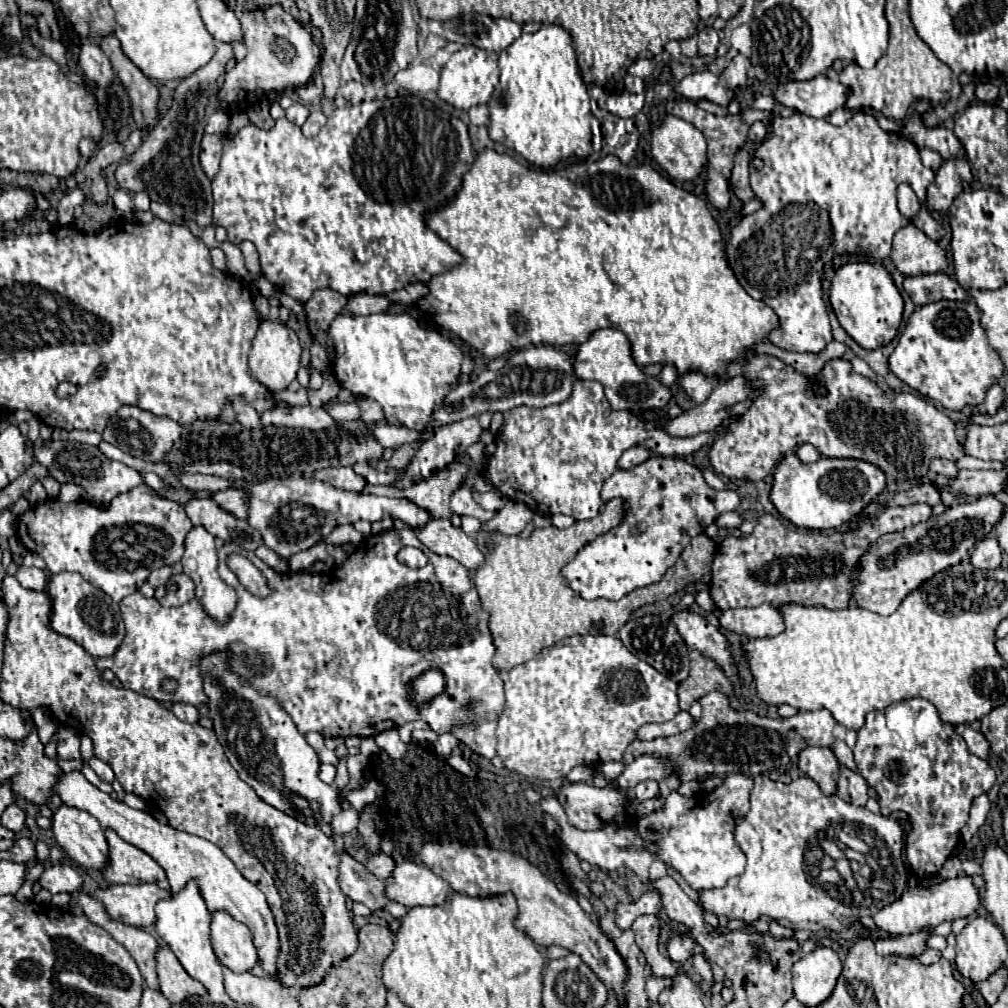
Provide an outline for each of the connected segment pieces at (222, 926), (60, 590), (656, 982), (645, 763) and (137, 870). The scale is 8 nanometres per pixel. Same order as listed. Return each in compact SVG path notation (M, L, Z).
M217 911L211 919L211 945L217 959L233 973L251 971L257 963L257 949L247 925Z
M57 573L47 583L47 593L53 601L51 611L51 627L63 635L79 643L93 657L109 657L119 647L125 627L119 615L119 607L109 601L107 593L101 593L95 585L85 581L79 573Z
M649 977L647 979L647 987L645 987L645 991L647 991L647 995L649 995L649 1001L657 1001L657 995L661 993L661 989L665 987L665 985L669 985L671 983L671 979L659 979L659 977Z
M643 755L643 757L637 757L631 765L625 765L623 773L619 777L615 777L615 779L595 775L593 785L601 787L601 789L609 787L609 785L615 785L615 787L619 787L623 791L629 791L637 783L647 781L647 779L655 779L655 781L667 779L669 769L671 769L671 765L665 759L655 759L655 757L649 757L649 755Z
M111 829L105 831L105 839L109 843L109 861L103 869L103 879L107 881L107 885L139 885L165 879L161 865L145 851L125 843Z

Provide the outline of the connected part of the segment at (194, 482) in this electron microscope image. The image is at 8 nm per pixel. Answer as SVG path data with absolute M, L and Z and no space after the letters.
M201 473L181 475L179 481L181 481L181 485L185 489L191 489L191 491L209 491L209 493L225 491L225 489L231 489L233 487L233 483L229 479L213 477L213 475L201 475Z

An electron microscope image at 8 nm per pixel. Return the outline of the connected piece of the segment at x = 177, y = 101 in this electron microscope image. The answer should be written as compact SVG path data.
M217 43L217 53L213 59L197 69L193 75L181 79L173 91L173 101L169 111L157 121L155 129L141 143L141 147L131 155L131 161L123 163L115 171L117 183L127 191L145 191L151 201L169 205L177 215L195 221L199 227L211 225L211 181L199 165L199 145L203 139L203 129L207 123L207 105L211 97L217 95L217 79L225 73L227 61L233 57L233 47L229 43Z

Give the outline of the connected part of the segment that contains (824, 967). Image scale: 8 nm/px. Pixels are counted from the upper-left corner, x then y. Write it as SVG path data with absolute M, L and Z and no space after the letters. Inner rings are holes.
M817 947L799 959L791 973L795 999L803 1005L817 1007L831 997L841 975L841 961L833 949Z

